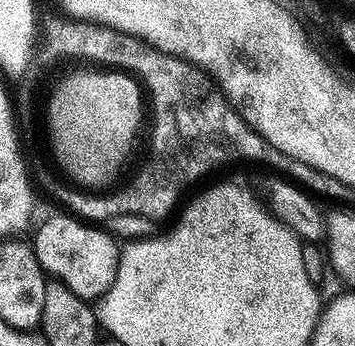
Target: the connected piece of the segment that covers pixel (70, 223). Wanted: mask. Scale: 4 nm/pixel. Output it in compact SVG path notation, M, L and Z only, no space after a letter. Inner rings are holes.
M65 215L66 217L50 217L38 230L35 228L34 242L32 248L38 266L42 269L47 278L53 279L57 284L65 285L66 289L75 293L77 297L81 297L83 301L93 302L95 299L101 298L103 293L110 290L110 285L116 279L116 271L118 270L118 255L120 245L117 245L108 234L105 228L99 227L94 223L87 223L73 215Z

